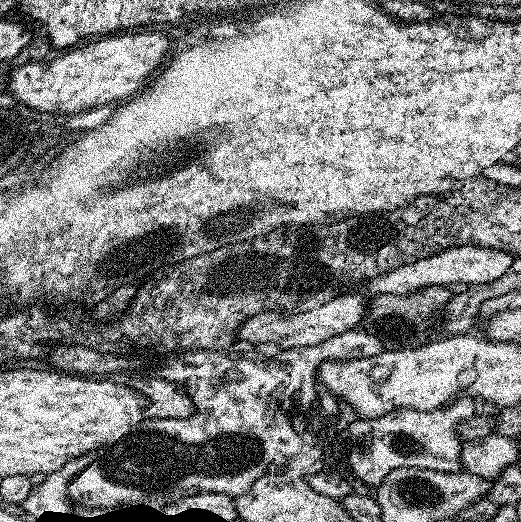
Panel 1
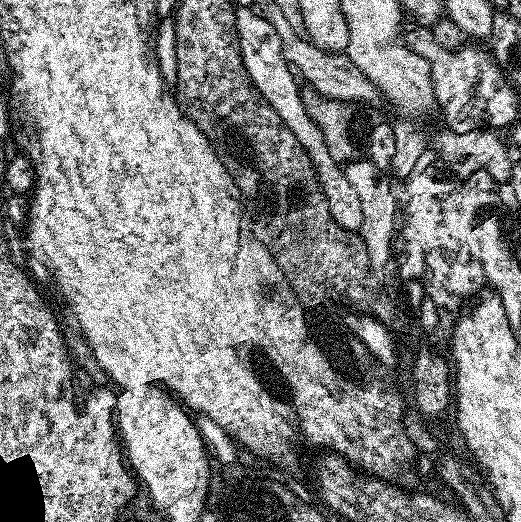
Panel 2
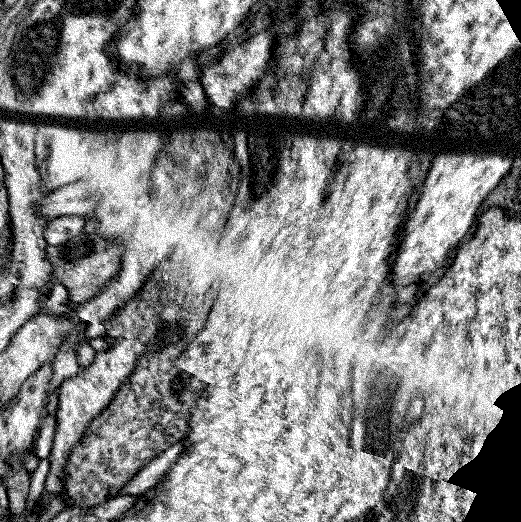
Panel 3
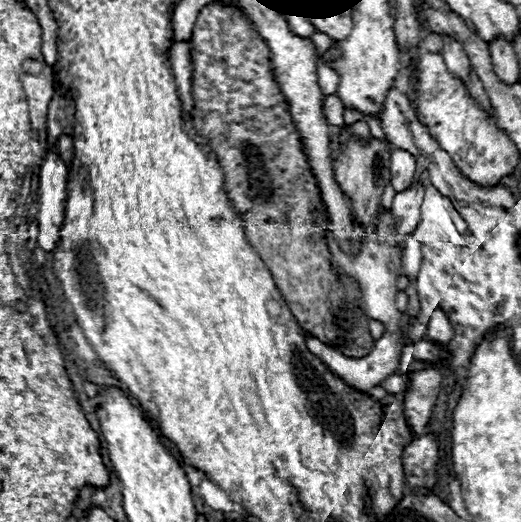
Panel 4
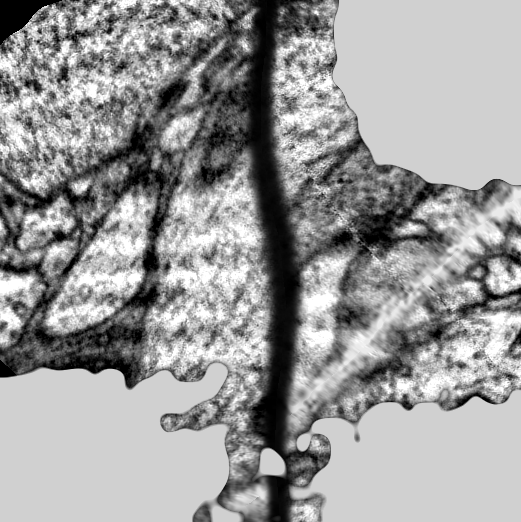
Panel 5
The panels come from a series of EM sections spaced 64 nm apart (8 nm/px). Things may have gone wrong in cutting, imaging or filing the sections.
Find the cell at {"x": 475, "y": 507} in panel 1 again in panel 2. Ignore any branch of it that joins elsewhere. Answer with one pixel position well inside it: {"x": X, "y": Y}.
{"x": 519, "y": 2}

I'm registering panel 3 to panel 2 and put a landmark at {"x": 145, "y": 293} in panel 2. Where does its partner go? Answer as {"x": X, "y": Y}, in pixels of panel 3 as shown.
{"x": 302, "y": 342}

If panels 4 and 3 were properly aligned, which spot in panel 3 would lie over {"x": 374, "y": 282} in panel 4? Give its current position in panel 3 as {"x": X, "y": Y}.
{"x": 143, "y": 162}

